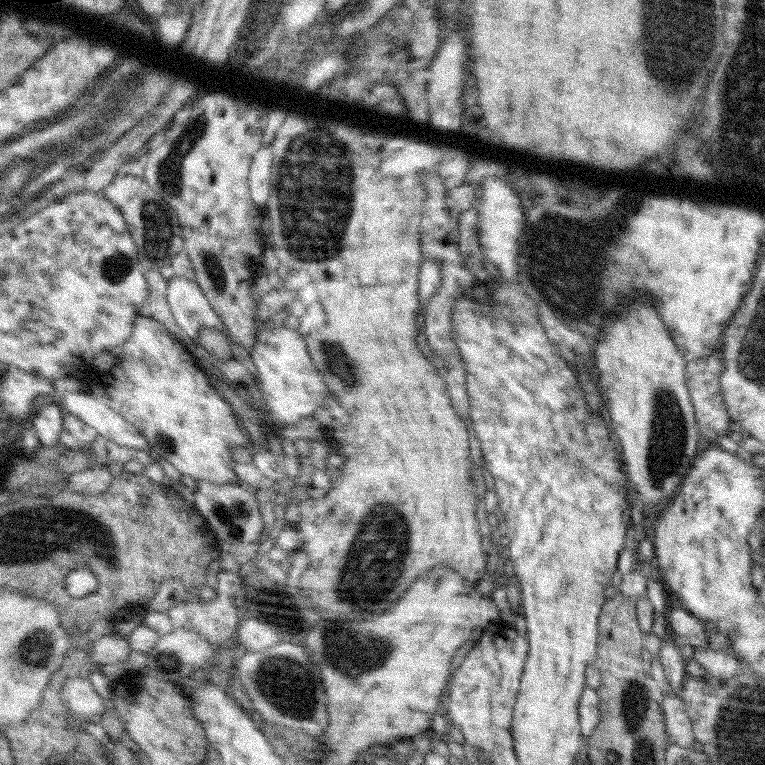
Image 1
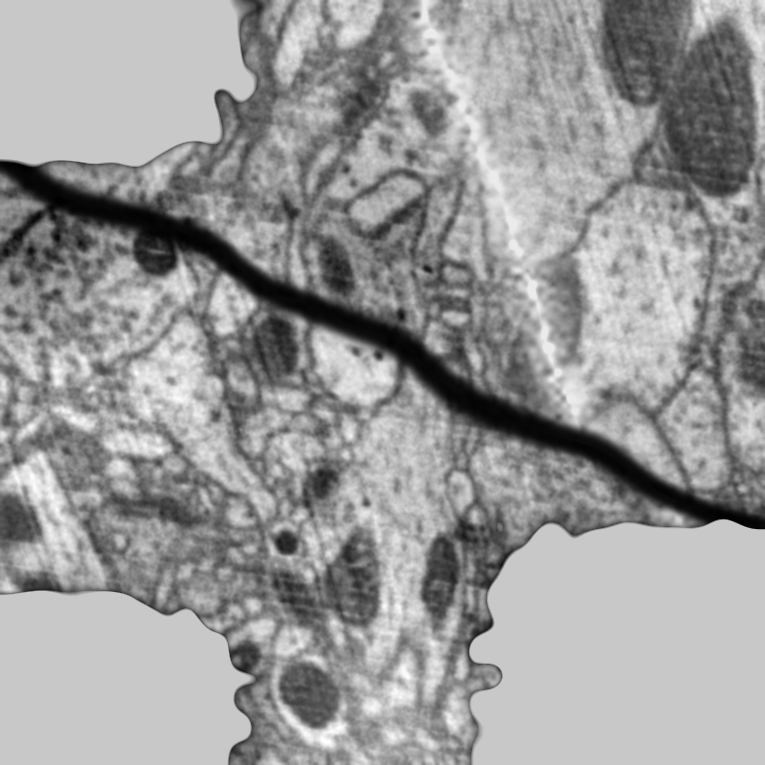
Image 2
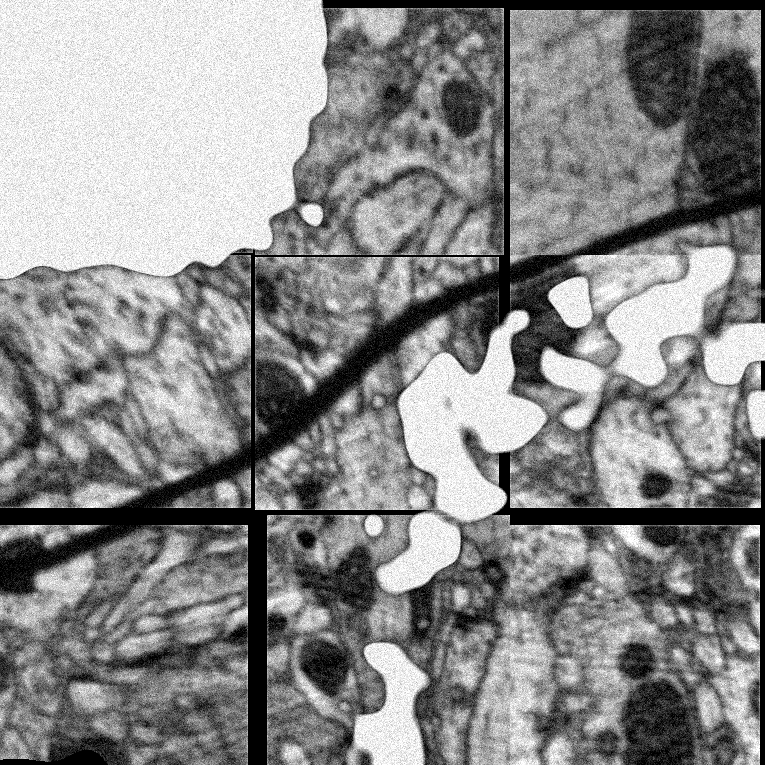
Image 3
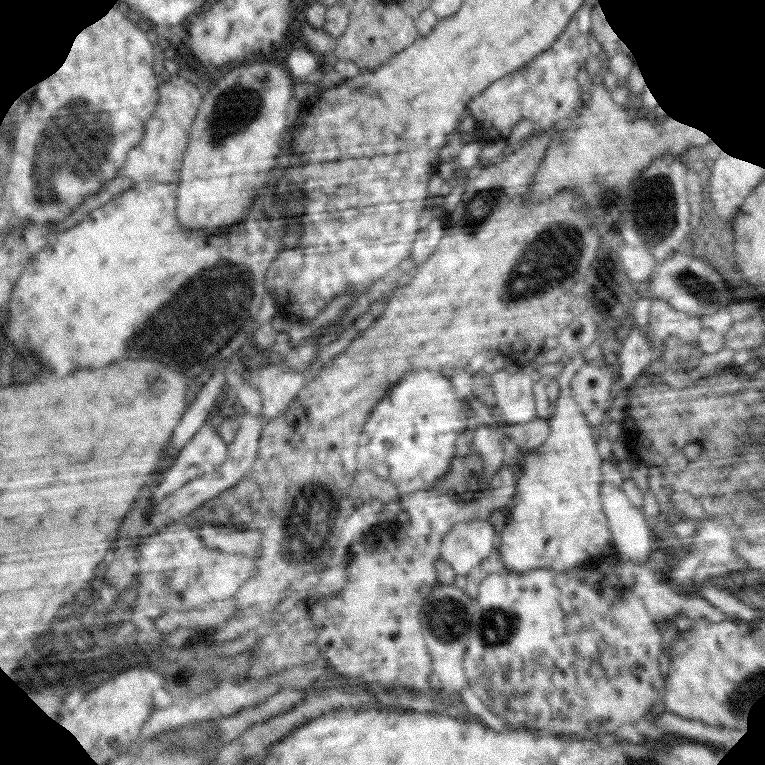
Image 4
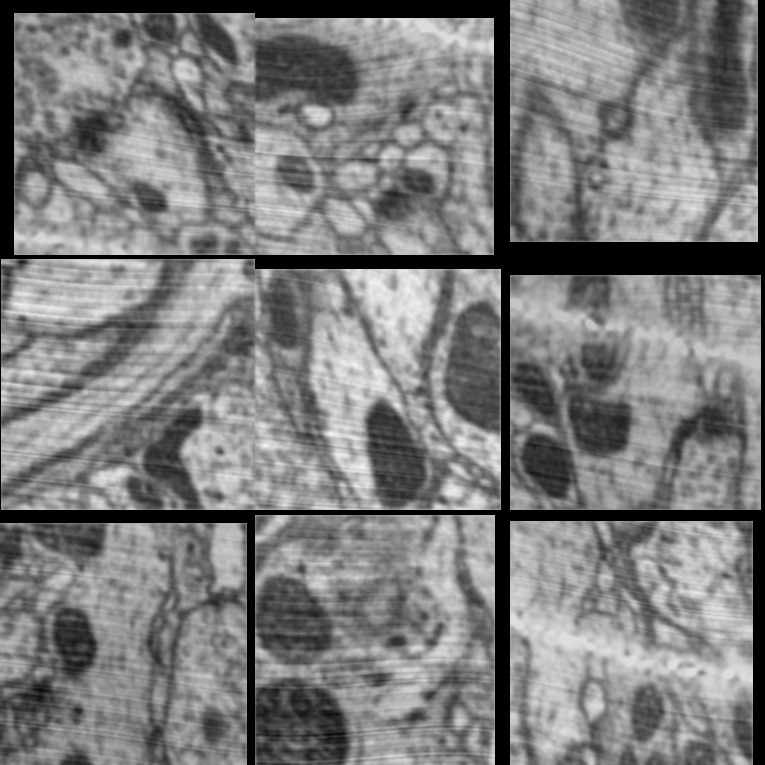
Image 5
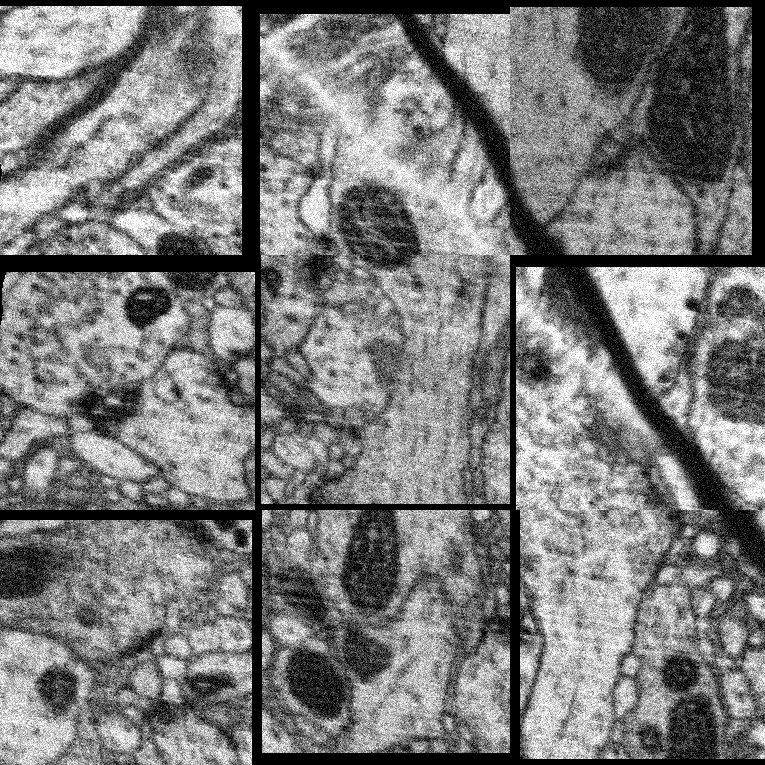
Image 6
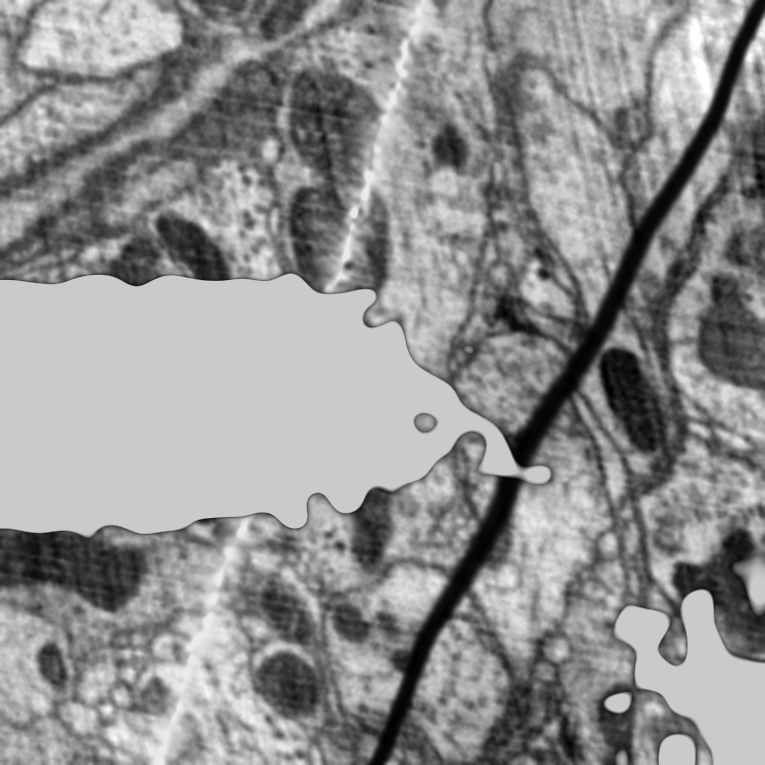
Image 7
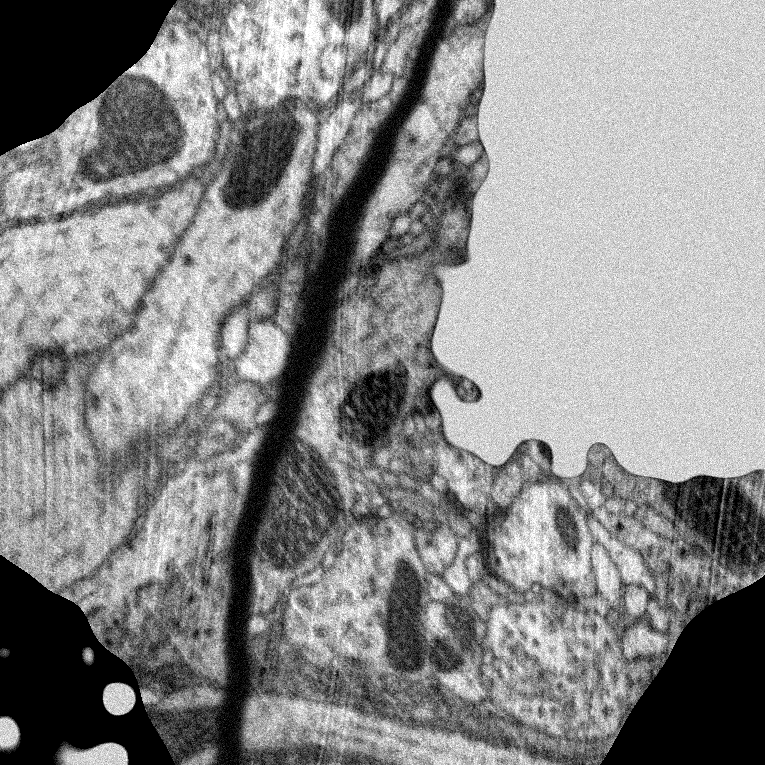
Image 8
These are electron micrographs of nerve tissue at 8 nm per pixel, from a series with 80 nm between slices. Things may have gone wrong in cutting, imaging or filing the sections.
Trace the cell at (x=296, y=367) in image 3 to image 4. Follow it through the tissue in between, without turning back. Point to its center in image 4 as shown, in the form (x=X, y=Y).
(x=465, y=477)

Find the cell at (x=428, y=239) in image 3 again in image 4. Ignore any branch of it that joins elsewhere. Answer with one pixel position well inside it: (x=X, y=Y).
(x=241, y=452)

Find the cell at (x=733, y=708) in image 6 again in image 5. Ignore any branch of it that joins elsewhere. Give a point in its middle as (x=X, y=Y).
(x=695, y=716)

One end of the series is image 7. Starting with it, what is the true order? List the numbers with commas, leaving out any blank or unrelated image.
7, 8, 5, 1, 6, 4, 2, 3

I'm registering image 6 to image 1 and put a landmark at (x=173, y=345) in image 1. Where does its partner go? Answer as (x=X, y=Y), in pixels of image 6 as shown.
(x=201, y=371)

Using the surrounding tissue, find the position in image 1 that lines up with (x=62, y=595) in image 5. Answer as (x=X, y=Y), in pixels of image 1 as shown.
(x=310, y=316)

